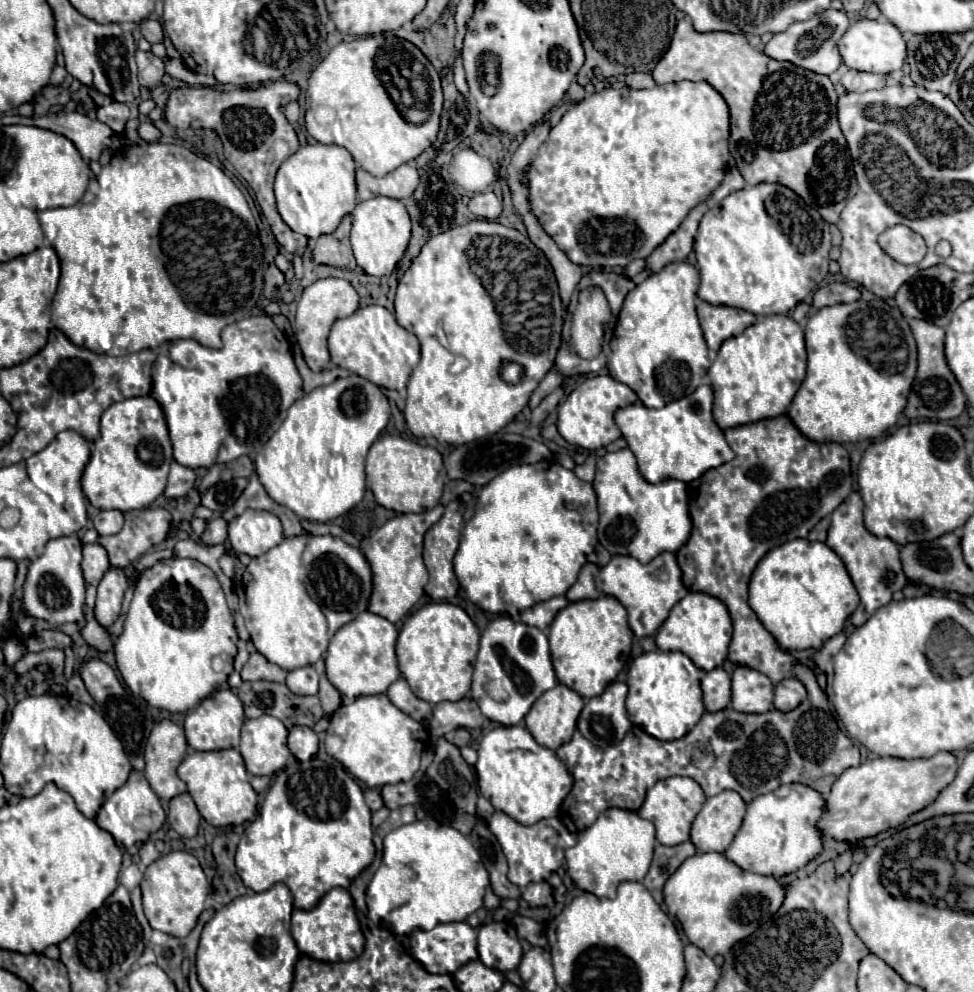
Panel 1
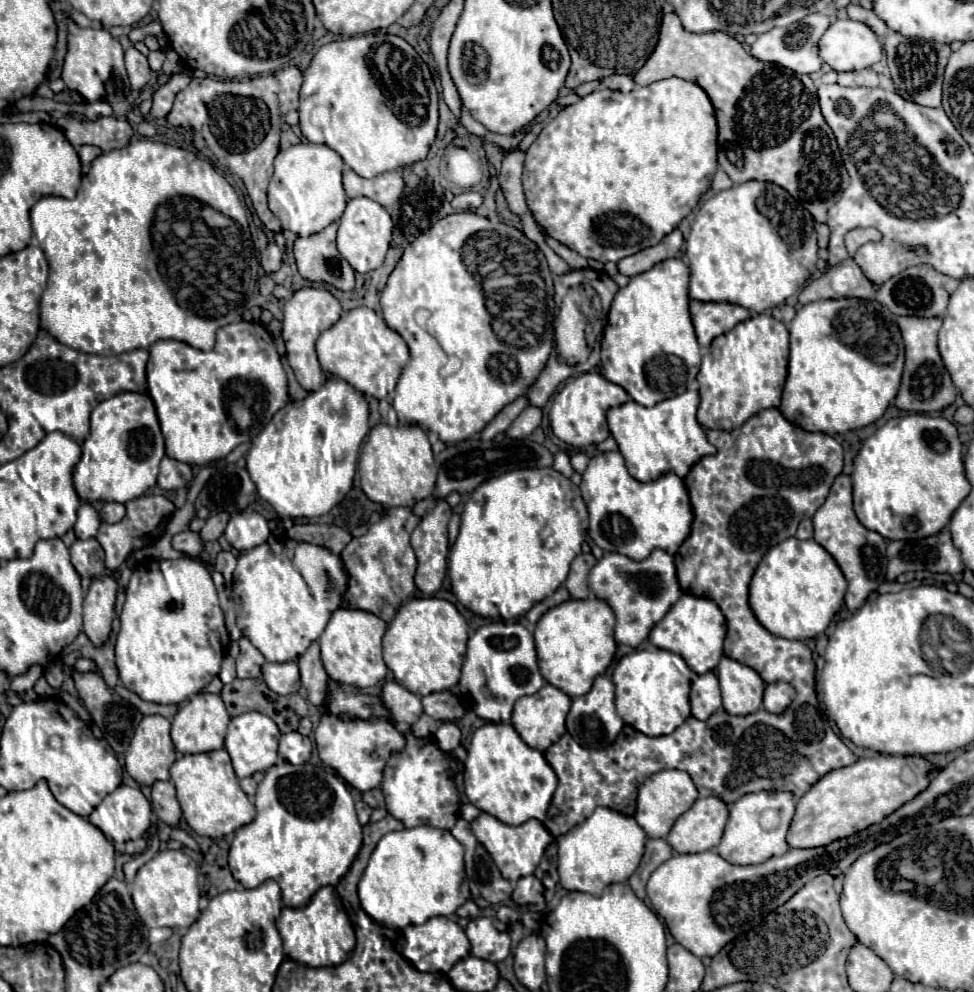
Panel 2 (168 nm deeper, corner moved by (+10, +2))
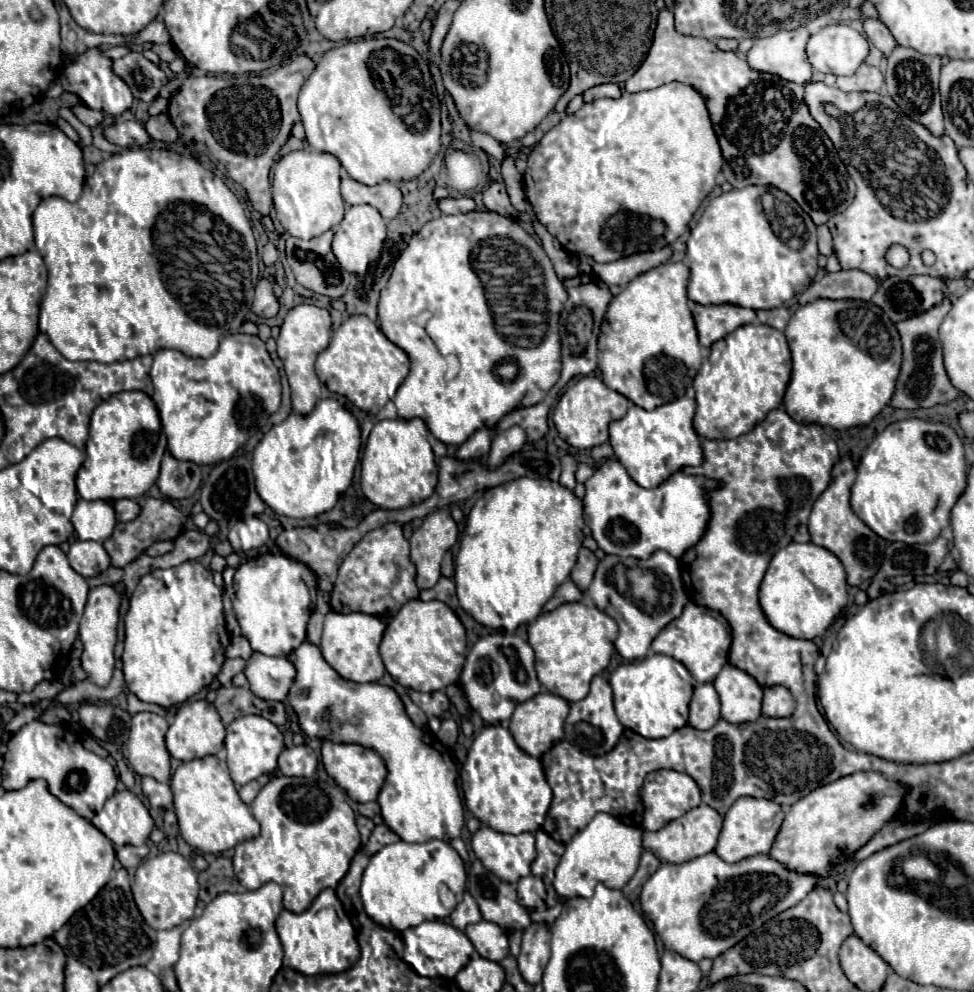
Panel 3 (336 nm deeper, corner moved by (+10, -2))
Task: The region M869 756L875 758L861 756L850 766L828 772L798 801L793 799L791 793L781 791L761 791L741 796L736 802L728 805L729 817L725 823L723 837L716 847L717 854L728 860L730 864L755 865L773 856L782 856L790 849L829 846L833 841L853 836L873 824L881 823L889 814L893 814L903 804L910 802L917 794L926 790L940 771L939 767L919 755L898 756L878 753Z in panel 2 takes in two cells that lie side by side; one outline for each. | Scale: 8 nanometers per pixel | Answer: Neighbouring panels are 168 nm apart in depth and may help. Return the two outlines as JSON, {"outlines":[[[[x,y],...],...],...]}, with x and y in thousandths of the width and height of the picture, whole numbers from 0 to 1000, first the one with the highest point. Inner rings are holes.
{"outlines":[[[[901,759],[892,762],[898,764],[886,764],[884,762],[880,765],[880,768],[873,772],[850,778],[838,790],[835,790],[823,804],[817,807],[812,834],[807,842],[808,852],[811,853],[811,856],[834,856],[851,853],[855,848],[876,843],[876,841],[881,841],[888,835],[896,833],[896,831],[905,830],[913,821],[917,821],[927,810],[934,808],[941,800],[951,796],[956,786],[965,777],[964,773],[944,761],[922,762]]],[[[775,798],[765,800],[753,810],[747,811],[748,824],[744,830],[743,841],[735,854],[735,859],[749,871],[775,872],[803,863],[811,857],[807,842],[812,834],[817,806],[810,798]]]]}

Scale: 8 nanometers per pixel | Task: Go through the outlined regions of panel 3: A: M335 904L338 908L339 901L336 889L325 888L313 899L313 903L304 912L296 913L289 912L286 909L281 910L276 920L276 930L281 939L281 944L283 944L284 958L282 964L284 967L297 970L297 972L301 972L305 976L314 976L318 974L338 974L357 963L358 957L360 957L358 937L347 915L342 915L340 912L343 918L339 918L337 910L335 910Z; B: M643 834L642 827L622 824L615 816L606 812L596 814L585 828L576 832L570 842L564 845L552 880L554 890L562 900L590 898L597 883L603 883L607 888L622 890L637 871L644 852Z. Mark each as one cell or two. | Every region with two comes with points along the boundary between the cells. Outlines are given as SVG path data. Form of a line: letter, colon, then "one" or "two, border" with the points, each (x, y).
A: one
B: one

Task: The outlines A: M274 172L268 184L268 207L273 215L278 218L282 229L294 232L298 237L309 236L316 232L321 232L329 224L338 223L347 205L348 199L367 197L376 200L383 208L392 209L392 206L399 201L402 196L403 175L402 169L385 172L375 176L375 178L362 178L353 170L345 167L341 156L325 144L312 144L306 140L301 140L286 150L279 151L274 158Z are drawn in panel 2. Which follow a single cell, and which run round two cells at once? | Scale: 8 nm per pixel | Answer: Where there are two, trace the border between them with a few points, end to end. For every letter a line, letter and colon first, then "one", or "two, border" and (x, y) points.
A: two, border (345, 167), (341, 171), (341, 182), (344, 194), (348, 198)

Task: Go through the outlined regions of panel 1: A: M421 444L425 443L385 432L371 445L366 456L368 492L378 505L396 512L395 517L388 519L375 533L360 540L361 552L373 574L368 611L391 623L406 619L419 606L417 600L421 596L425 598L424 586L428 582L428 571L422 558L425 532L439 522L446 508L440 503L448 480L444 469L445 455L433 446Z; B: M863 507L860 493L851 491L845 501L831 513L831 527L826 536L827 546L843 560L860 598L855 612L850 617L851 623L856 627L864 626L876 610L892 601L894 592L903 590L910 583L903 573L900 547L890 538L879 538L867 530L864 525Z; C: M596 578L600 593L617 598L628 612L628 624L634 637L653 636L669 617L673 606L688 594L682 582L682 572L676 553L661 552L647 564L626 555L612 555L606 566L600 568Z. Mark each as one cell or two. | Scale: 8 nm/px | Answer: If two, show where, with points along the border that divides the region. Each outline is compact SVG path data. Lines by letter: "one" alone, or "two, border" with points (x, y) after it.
A: two, border (439, 503), (431, 509), (418, 513), (400, 512), (396, 514)
B: one
C: one

